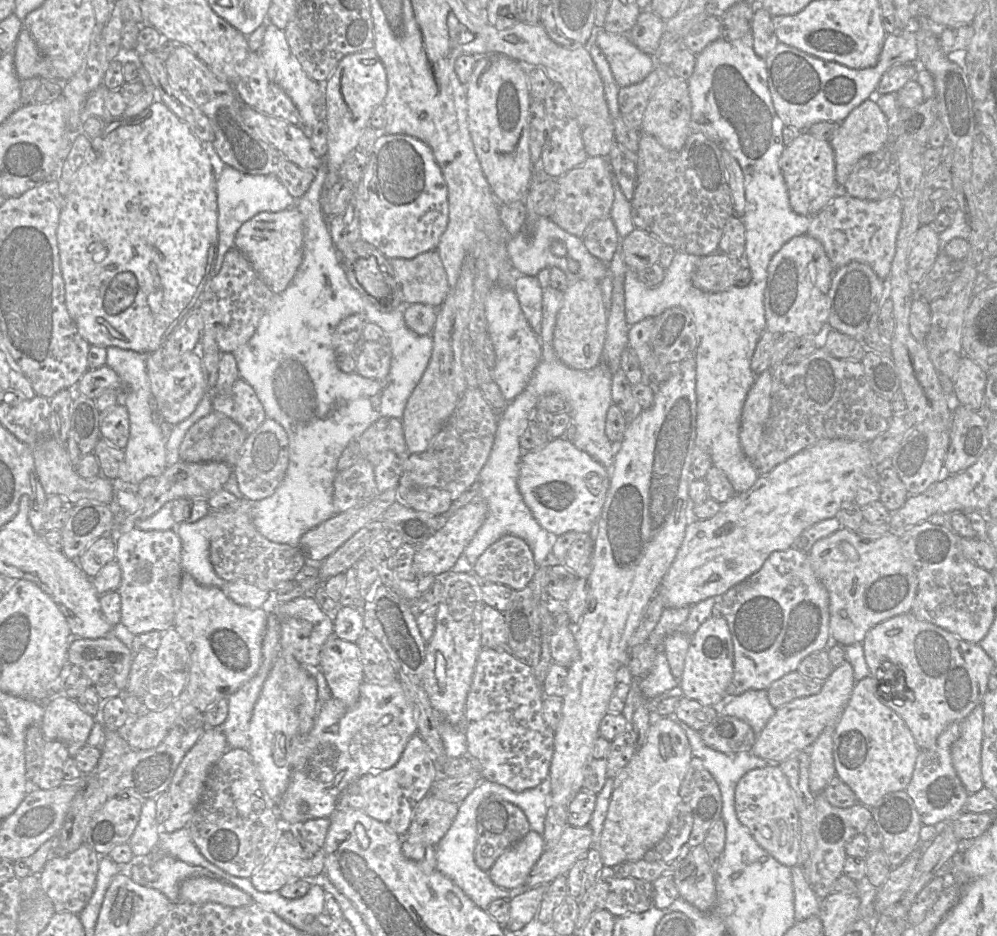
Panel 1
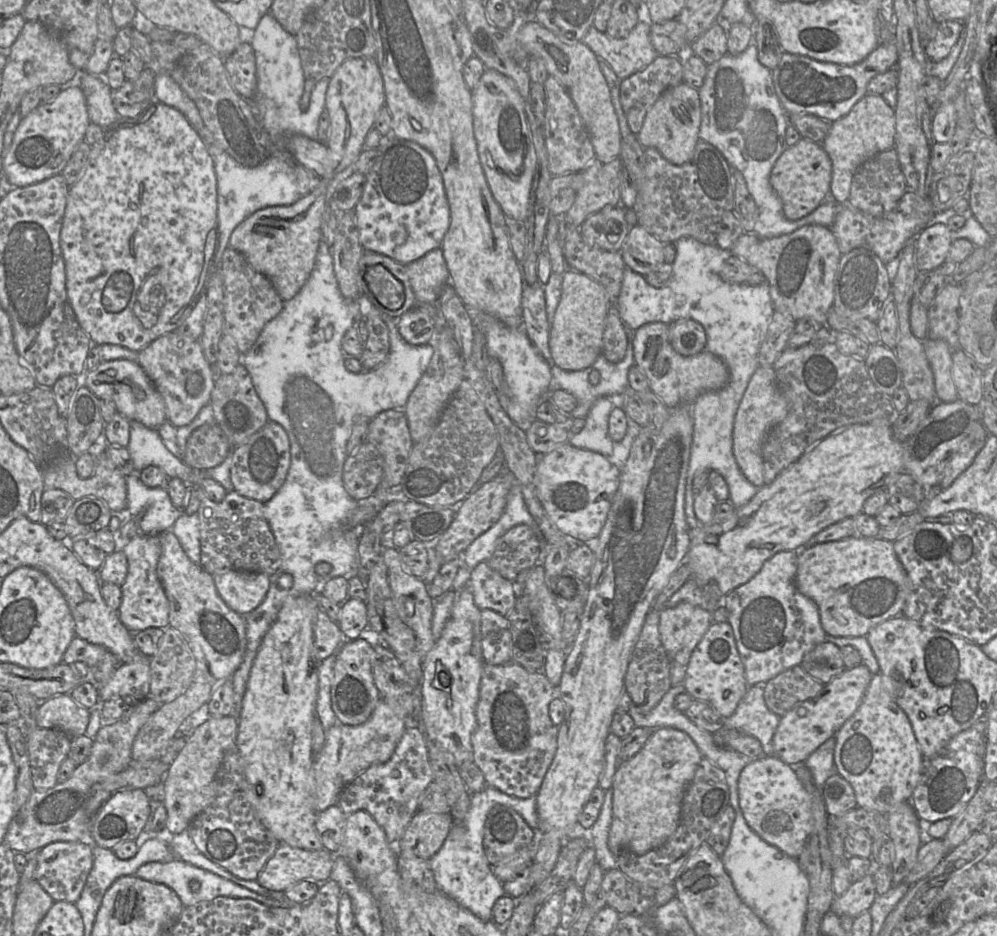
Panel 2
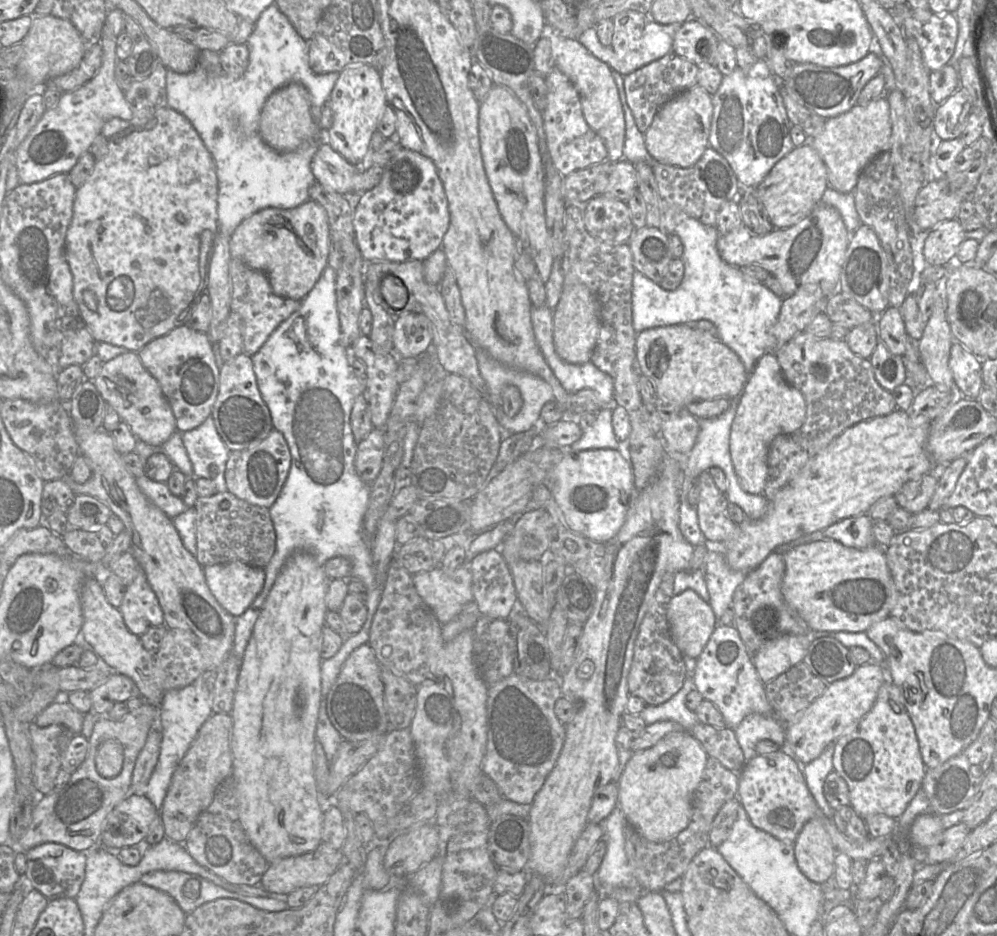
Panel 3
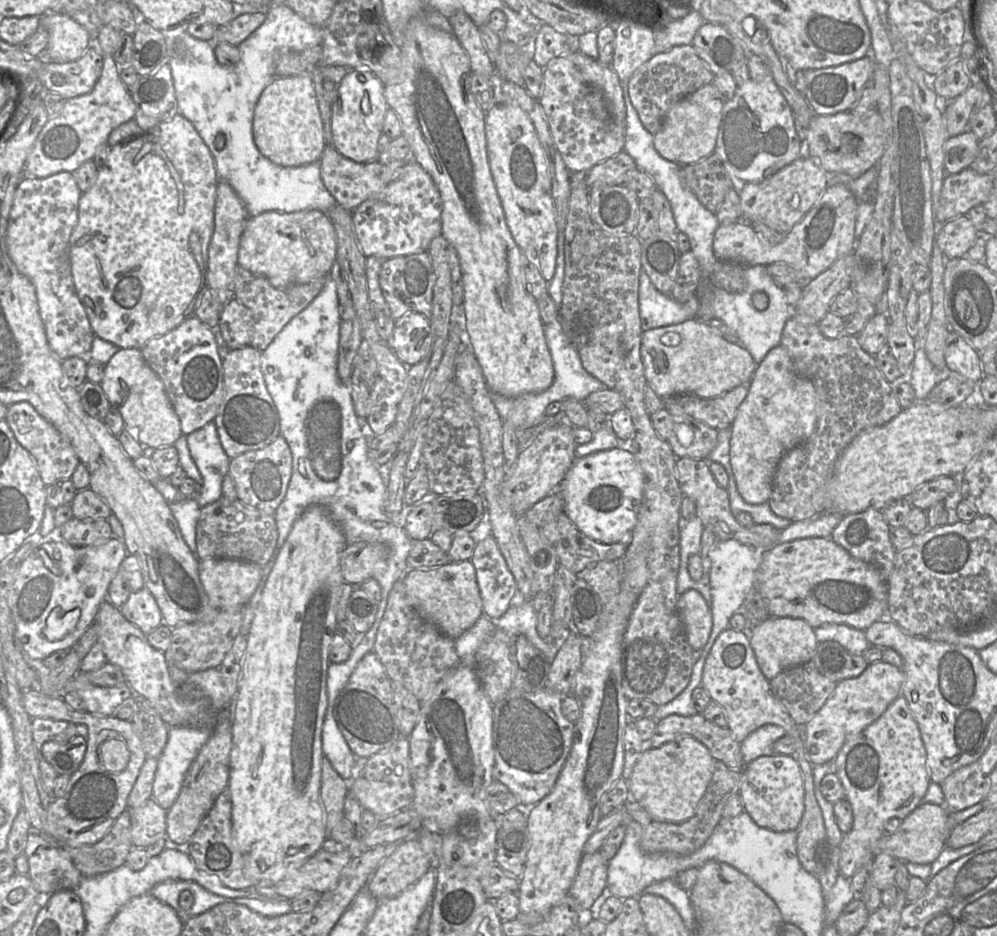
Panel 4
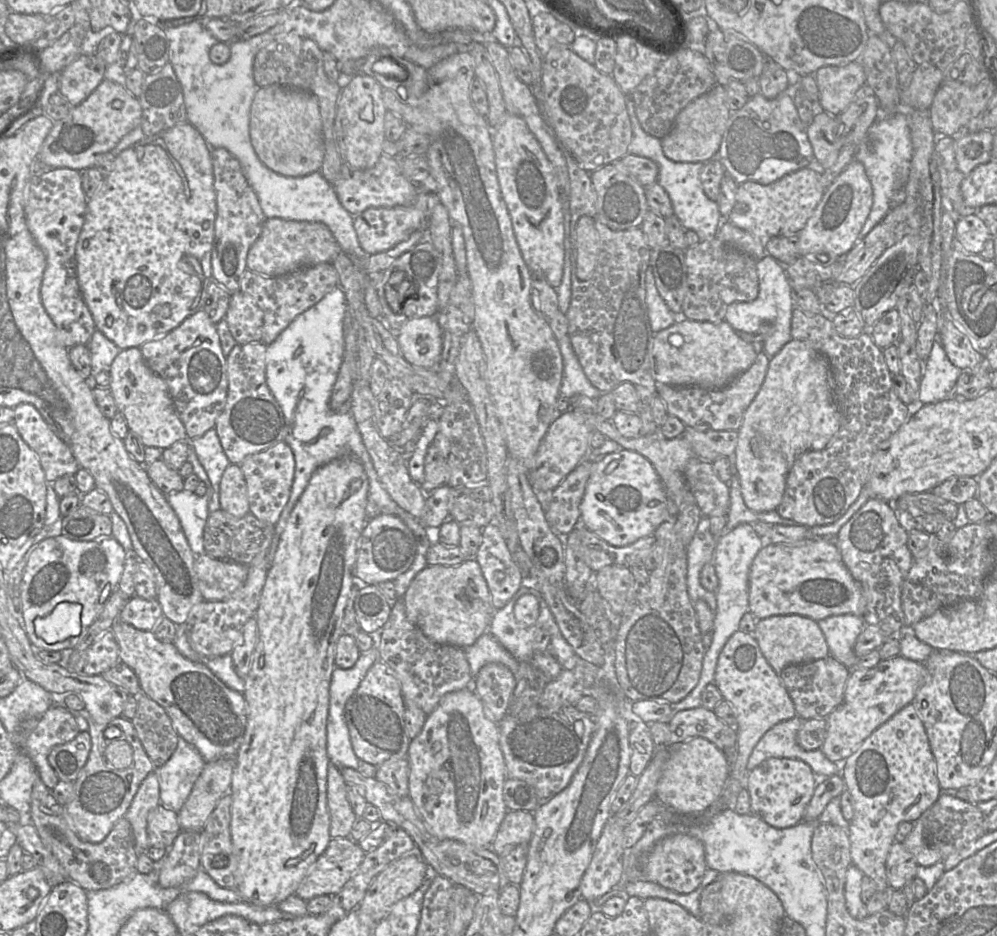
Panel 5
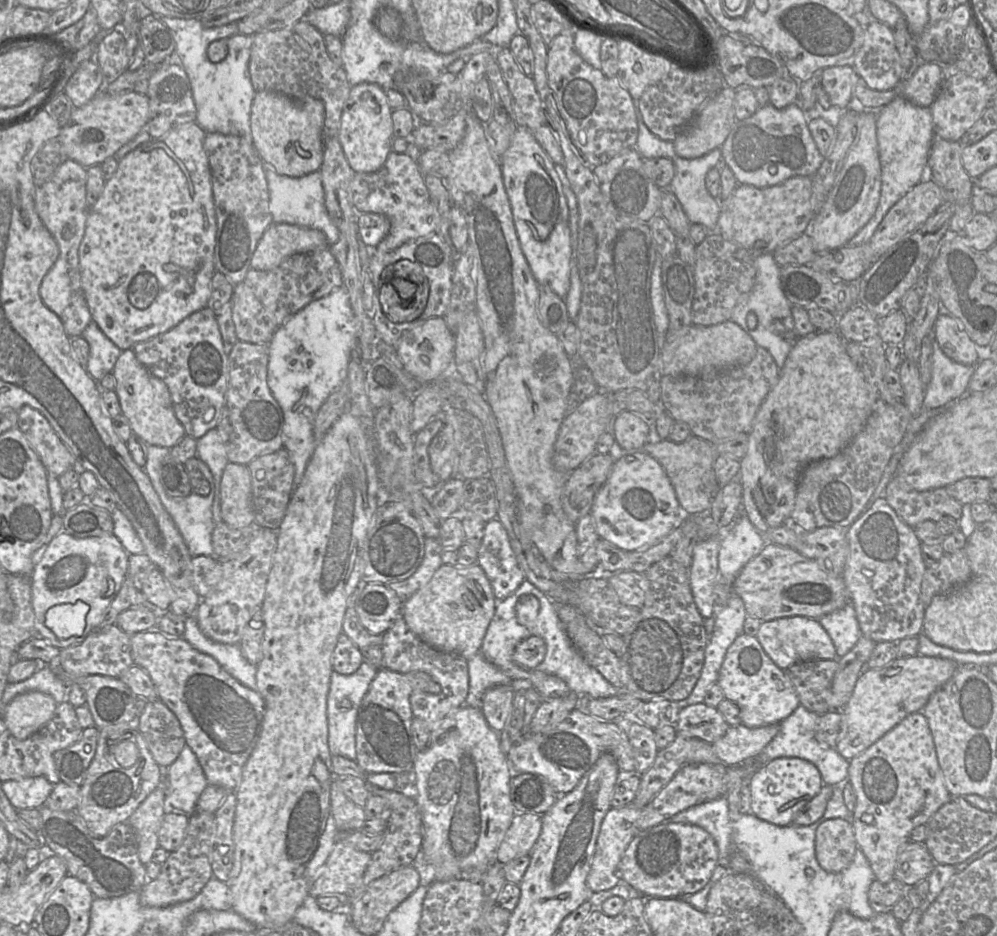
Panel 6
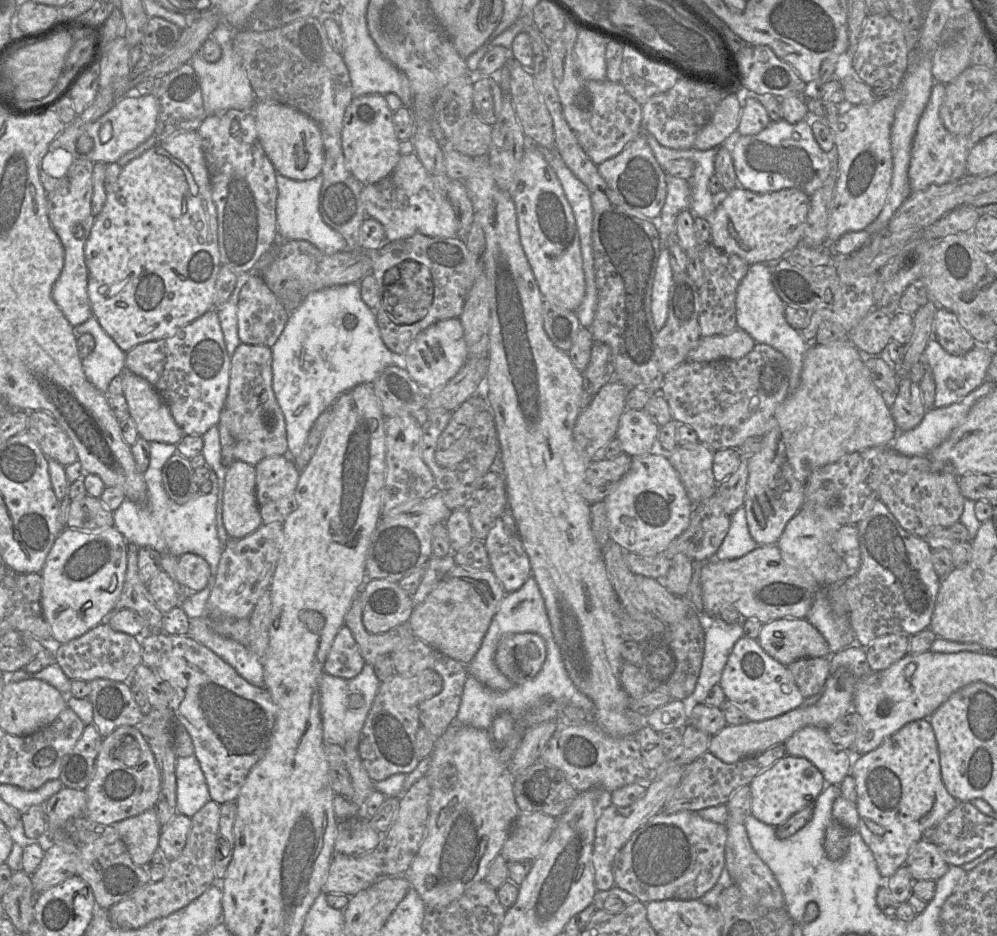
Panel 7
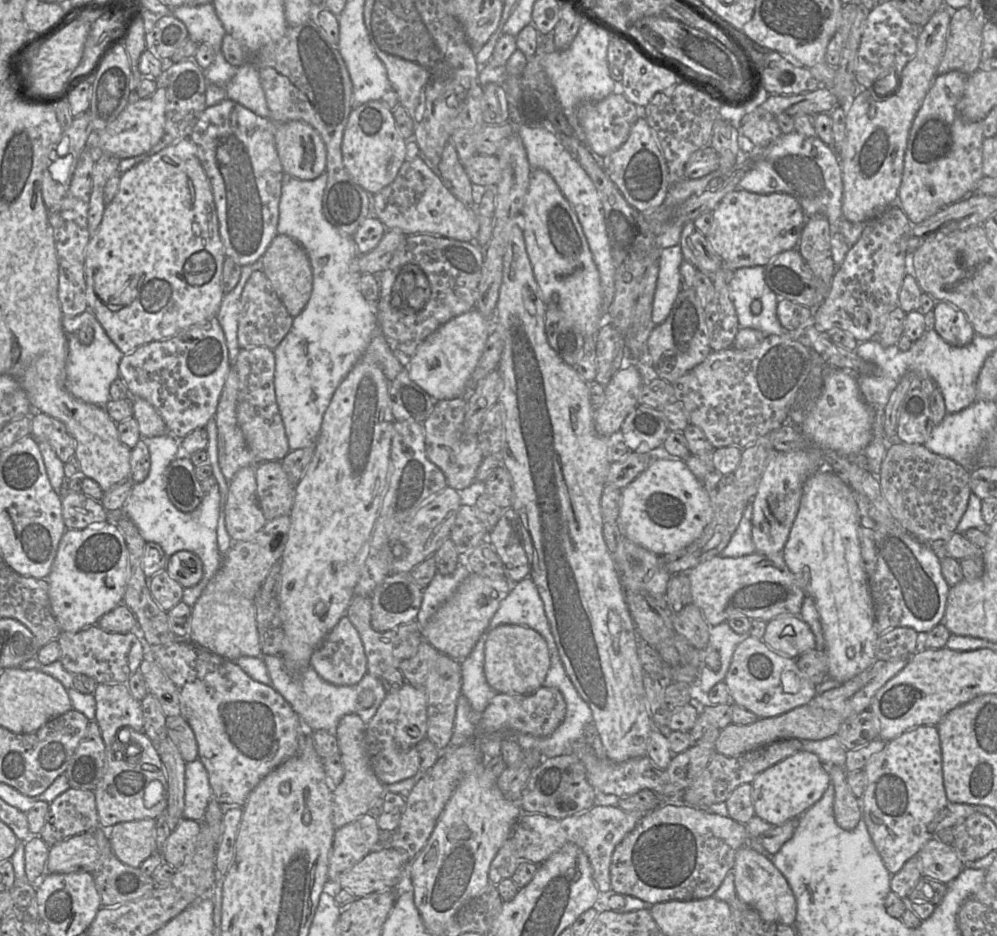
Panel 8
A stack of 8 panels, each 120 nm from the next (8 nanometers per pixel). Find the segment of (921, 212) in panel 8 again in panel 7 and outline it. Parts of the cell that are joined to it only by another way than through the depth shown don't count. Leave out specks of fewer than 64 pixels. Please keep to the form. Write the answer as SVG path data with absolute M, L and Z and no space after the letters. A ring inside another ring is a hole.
M934 83L930 99L918 122L908 169L912 192L924 190L932 184L941 185L955 181L967 174L967 156L971 147L976 143L972 143L969 137L956 136L944 127L939 111L945 92L945 84Z

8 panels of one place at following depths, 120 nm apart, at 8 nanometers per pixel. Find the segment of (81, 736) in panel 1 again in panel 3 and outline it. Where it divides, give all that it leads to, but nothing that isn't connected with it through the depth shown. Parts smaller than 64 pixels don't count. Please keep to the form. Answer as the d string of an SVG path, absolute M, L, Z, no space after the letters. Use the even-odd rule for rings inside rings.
M54 701L48 705L34 720L40 727L60 724L69 728L75 735L80 734L84 714L74 709L67 701Z

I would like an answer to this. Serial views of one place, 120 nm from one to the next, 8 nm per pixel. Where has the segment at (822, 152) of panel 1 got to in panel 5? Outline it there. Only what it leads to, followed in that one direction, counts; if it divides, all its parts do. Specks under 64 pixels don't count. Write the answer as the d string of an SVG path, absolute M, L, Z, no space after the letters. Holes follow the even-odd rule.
M810 167L789 173L768 185L746 181L738 185L735 205L724 218L751 233L765 246L773 237L797 236L813 214L825 190L821 174Z

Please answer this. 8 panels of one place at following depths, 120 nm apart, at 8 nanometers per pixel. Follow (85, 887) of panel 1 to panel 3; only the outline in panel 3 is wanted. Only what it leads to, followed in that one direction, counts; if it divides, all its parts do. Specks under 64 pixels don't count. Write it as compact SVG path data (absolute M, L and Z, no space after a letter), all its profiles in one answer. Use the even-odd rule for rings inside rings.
M47 842L26 851L27 870L22 877L45 897L55 899L69 897L76 899L85 879L87 855L63 844Z

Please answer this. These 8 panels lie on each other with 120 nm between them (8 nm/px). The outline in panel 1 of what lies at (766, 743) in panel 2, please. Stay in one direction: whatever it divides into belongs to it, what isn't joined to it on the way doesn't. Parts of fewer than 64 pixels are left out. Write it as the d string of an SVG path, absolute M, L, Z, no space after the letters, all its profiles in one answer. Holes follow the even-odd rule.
M748 690L727 699L718 708L718 713L745 721L757 735L774 715L775 710L769 702L767 690Z

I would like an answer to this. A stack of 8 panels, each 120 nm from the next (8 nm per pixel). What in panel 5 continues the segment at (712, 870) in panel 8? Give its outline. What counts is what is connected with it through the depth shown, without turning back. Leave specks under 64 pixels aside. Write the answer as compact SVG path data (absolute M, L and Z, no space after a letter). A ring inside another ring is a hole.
M684 833L663 838L641 860L642 878L684 894L699 887L707 869L703 843Z

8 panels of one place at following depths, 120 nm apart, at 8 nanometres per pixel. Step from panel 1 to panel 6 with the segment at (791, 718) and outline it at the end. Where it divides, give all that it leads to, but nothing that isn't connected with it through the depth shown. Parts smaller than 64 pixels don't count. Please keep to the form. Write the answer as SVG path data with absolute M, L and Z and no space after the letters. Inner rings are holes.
M914 656L896 658L882 668L862 671L848 703L841 710L842 738L835 750L850 761L894 728L906 716L922 711L930 696L956 672L959 664L953 660Z

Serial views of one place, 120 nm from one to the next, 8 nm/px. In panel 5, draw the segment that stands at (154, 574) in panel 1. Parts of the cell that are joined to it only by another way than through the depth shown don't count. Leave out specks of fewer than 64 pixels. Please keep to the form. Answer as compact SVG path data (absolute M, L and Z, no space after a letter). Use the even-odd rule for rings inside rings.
M134 595L123 606L119 619L136 629L153 631L163 616L162 607L157 598L146 600Z

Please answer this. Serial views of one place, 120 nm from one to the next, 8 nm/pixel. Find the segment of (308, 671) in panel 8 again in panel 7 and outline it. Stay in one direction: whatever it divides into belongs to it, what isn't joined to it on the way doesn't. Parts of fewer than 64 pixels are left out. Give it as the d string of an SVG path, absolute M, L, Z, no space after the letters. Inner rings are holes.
M366 663L362 671L352 679L335 677L323 672L319 681L319 693L324 743L337 744L344 747L348 740L356 740L356 745L359 745L363 725L378 692L380 683L373 667ZM352 694L363 696L364 705L361 708L349 708L348 698Z

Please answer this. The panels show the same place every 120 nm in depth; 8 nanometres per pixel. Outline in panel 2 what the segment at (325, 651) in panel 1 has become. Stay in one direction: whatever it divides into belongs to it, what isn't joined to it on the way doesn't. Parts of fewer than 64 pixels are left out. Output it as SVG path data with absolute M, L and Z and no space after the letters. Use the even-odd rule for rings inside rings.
M365 639L343 640L334 665L334 679L331 687L332 709L337 720L356 726L366 722L381 699L374 683L372 672L373 646Z

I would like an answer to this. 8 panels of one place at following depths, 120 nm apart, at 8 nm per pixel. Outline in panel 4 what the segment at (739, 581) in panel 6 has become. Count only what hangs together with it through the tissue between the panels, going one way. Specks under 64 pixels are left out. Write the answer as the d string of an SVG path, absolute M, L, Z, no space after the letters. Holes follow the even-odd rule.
M803 538L775 544L761 555L756 586L771 617L800 618L813 629L825 624L845 624L866 630L887 614L888 585L868 563L854 558L829 538Z

